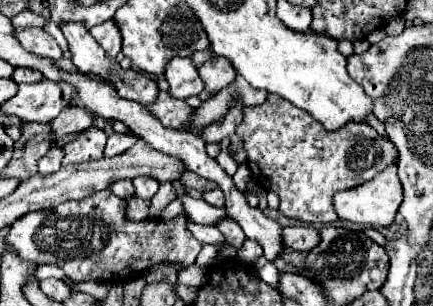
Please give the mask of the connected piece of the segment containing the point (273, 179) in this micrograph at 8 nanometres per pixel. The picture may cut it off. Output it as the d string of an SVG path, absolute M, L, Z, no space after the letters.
M269 95L263 105L245 107L243 121L235 133L245 143L253 181L279 195L279 209L287 217L305 223L337 221L333 193L367 183L399 159L397 147L371 125L349 121L337 131L327 131L307 111L279 95Z

